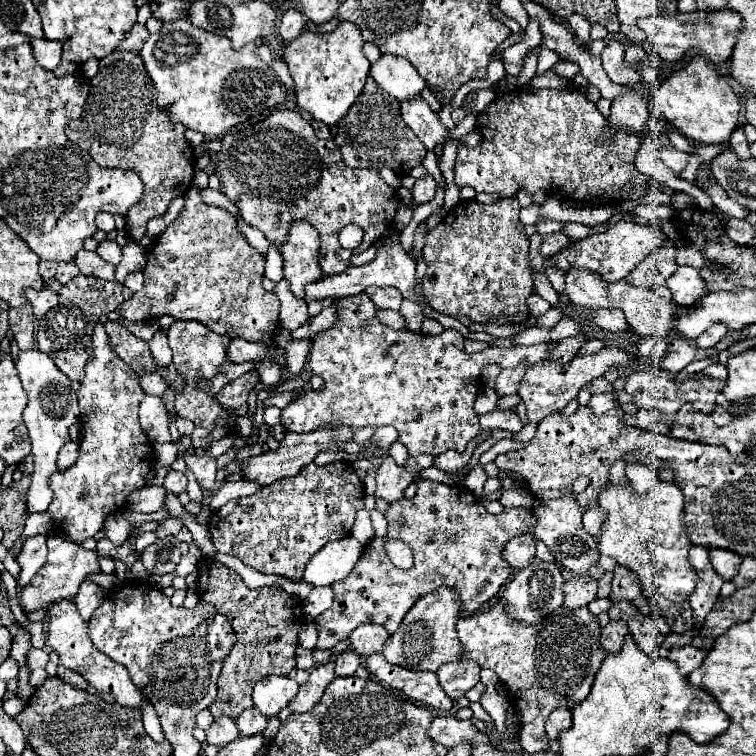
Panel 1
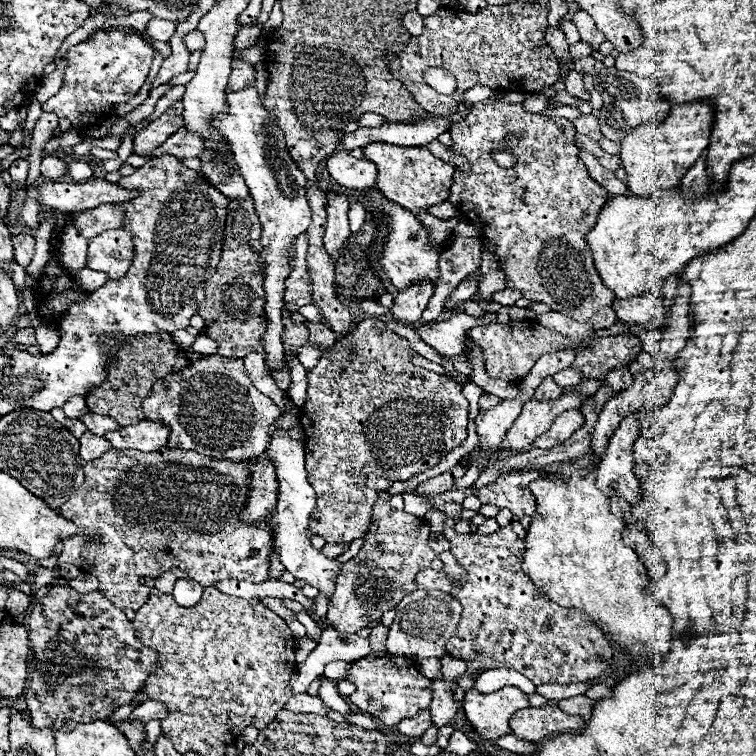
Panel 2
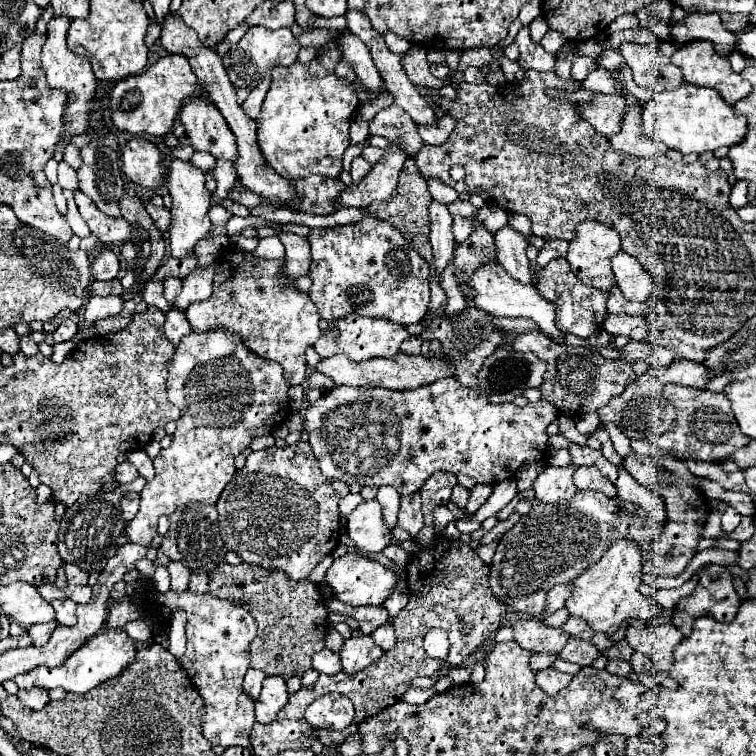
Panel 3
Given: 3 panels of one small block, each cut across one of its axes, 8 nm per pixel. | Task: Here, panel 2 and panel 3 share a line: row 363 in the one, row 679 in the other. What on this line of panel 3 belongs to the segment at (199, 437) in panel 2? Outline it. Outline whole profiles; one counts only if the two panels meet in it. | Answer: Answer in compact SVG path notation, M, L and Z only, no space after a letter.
M152 586L138 588L138 596L148 596L148 610L158 610L158 602L170 610L182 608L188 614L186 624L186 654L180 658L184 668L196 670L194 686L206 704L206 714L202 716L202 732L208 742L220 746L250 746L250 730L254 726L254 700L250 700L242 690L242 680L248 670L248 644L256 636L256 620L246 612L244 606L236 606L228 600L220 600L212 594L158 594Z

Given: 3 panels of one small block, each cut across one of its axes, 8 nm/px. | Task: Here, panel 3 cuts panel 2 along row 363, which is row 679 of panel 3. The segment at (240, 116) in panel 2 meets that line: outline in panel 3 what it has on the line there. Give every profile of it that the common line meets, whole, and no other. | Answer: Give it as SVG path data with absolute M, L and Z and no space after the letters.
M268 676L262 684L262 694L256 700L256 720L262 724L274 722L280 708L286 704L288 692L286 682L280 676Z

